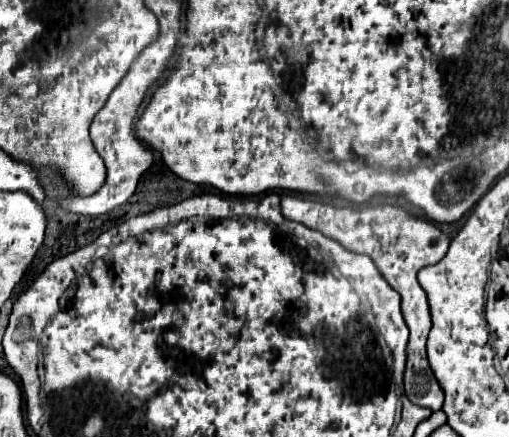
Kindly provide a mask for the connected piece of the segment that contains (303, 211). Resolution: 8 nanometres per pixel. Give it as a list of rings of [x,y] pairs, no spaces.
[[[377,193],[374,197],[367,197],[366,205],[350,203],[356,207],[331,207],[327,204],[327,199],[299,199],[299,197],[290,197],[289,194],[281,195],[281,209],[283,209],[283,215],[287,215],[287,219],[291,221],[301,221],[303,225],[315,229],[315,231],[321,231],[323,235],[339,241],[345,249],[349,251],[355,251],[355,253],[365,253],[369,255],[377,269],[381,271],[381,275],[385,277],[385,281],[401,295],[401,311],[403,311],[403,317],[409,325],[409,331],[411,331],[411,337],[409,337],[409,357],[407,357],[407,369],[405,369],[405,395],[411,403],[419,405],[419,407],[427,407],[431,411],[439,411],[441,405],[443,405],[443,391],[439,387],[439,383],[433,379],[431,375],[431,369],[429,369],[429,363],[427,363],[427,353],[425,353],[425,343],[427,343],[427,335],[431,331],[431,315],[429,315],[429,303],[427,303],[427,295],[425,291],[421,289],[421,285],[417,283],[417,271],[425,265],[433,265],[433,263],[439,263],[445,253],[447,253],[447,243],[449,243],[449,237],[443,235],[431,221],[427,219],[417,219],[413,215],[409,215],[407,211],[403,211],[401,207],[391,207],[391,205],[381,205],[381,207],[371,207],[367,205],[372,198],[377,198],[381,193]]]

